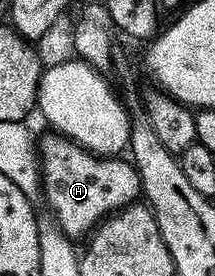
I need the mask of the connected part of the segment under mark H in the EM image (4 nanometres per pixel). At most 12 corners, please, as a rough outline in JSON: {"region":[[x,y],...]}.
{"region":[[39,139],[44,202],[70,237],[141,195],[132,162]]}

